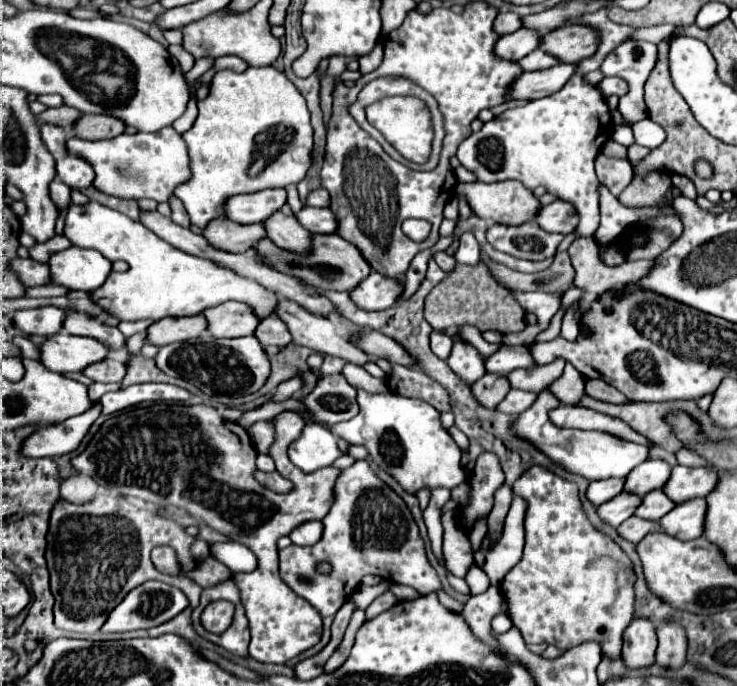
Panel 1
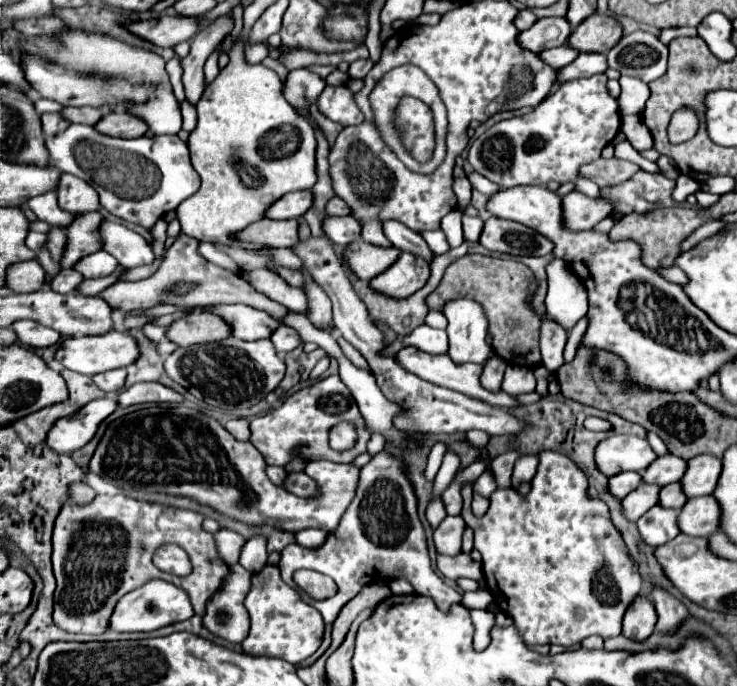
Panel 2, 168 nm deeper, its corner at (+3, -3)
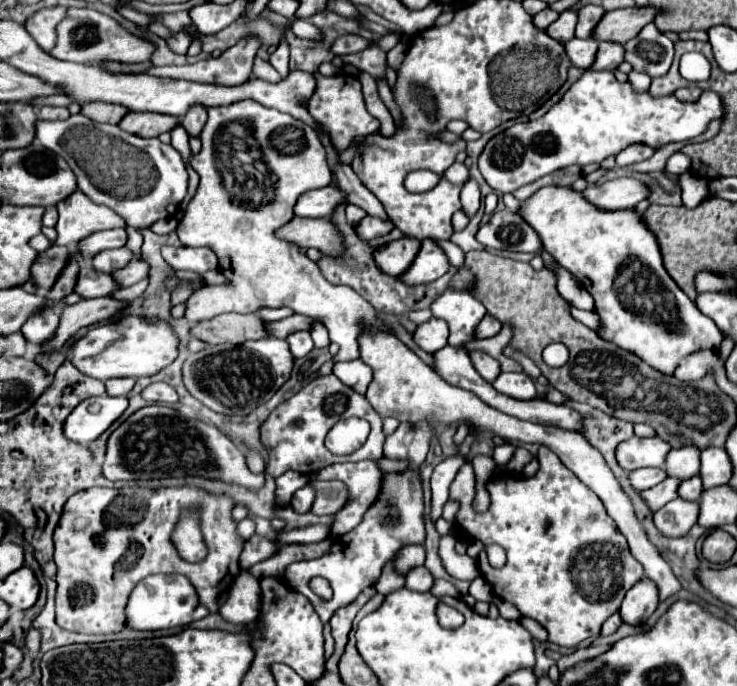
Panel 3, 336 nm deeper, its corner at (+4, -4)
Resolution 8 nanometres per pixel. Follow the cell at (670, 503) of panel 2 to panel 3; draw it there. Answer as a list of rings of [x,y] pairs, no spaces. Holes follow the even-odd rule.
[[[700,476],[684,480],[680,490],[678,490],[680,498],[684,498],[684,500],[698,500],[702,496],[702,492],[704,492],[704,486],[702,486],[702,478]]]

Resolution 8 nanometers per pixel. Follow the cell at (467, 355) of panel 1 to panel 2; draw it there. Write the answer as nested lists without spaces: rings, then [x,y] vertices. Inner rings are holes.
[[[469,299],[449,301],[443,309],[449,325],[449,351],[455,363],[485,363],[493,355],[487,343],[487,319],[479,303]]]

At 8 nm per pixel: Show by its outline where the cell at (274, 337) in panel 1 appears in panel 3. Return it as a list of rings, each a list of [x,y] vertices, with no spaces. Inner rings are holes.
[[[298,332],[298,334],[290,334],[290,338],[286,338],[288,344],[290,344],[290,350],[296,358],[304,358],[312,352],[314,348],[314,342],[312,342],[312,336],[310,332]]]

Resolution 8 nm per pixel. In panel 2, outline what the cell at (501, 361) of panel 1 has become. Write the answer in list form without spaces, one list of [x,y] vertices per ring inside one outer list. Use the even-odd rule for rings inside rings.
[[[405,347],[401,349],[399,353],[395,353],[395,361],[407,369],[409,373],[429,381],[429,383],[435,383],[435,385],[441,385],[441,387],[447,387],[447,389],[453,389],[453,391],[459,391],[459,393],[465,393],[469,397],[475,397],[475,399],[481,399],[489,405],[497,405],[497,407],[513,407],[517,405],[513,397],[509,397],[507,393],[499,391],[499,393],[491,393],[491,391],[485,391],[481,385],[479,385],[479,375],[483,371],[483,365],[475,365],[475,363],[463,363],[463,365],[455,365],[447,355],[431,355],[431,353],[425,353],[425,351],[419,351],[417,347]]]

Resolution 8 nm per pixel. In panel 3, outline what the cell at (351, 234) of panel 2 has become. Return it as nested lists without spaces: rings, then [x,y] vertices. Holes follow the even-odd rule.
[[[366,216],[358,226],[358,234],[362,234],[362,238],[366,240],[374,240],[380,236],[386,236],[390,230],[394,228],[392,220],[382,220],[382,218],[374,218],[374,216]]]

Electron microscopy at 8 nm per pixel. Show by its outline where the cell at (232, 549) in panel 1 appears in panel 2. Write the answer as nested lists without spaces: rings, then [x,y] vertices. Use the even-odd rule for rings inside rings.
[[[253,537],[249,539],[239,555],[239,563],[249,571],[249,573],[257,573],[259,569],[263,569],[263,565],[267,563],[267,549],[265,549],[265,537]]]

